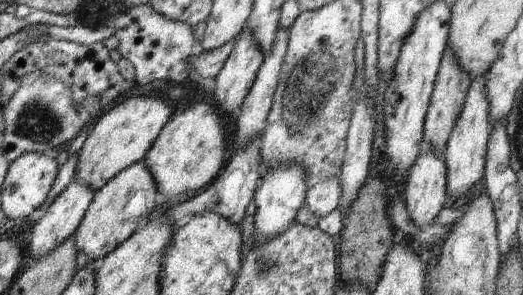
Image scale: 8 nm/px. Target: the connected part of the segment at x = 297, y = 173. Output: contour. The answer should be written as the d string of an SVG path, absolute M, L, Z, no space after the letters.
M288 163L273 169L270 173L265 171L261 174L262 184L256 190L254 199L257 211L254 215L254 235L255 243L263 244L273 237L282 235L295 222L295 216L299 208L303 207L308 191L306 185L306 175L301 165Z

